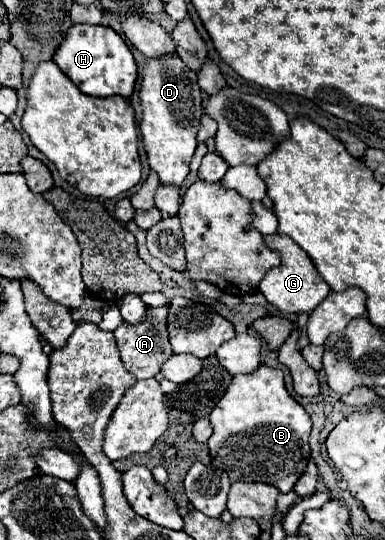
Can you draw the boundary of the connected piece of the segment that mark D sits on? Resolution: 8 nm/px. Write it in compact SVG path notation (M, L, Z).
M172 54L172 58L148 58L142 66L140 104L144 110L140 132L148 154L148 164L158 174L162 184L180 186L188 174L188 164L198 146L196 132L204 114L202 90L196 82L196 72L190 70L178 54Z

